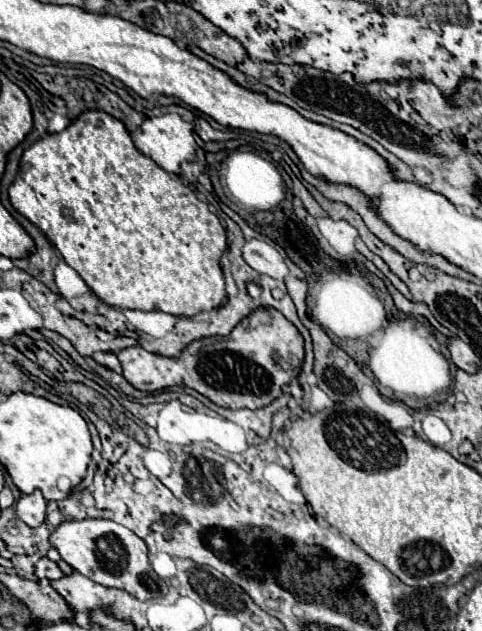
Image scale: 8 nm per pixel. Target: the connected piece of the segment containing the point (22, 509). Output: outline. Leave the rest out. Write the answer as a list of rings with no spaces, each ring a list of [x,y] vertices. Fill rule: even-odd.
[[[34,491],[30,495],[22,495],[16,503],[16,515],[28,525],[28,527],[40,527],[46,519],[46,499],[40,491]]]

